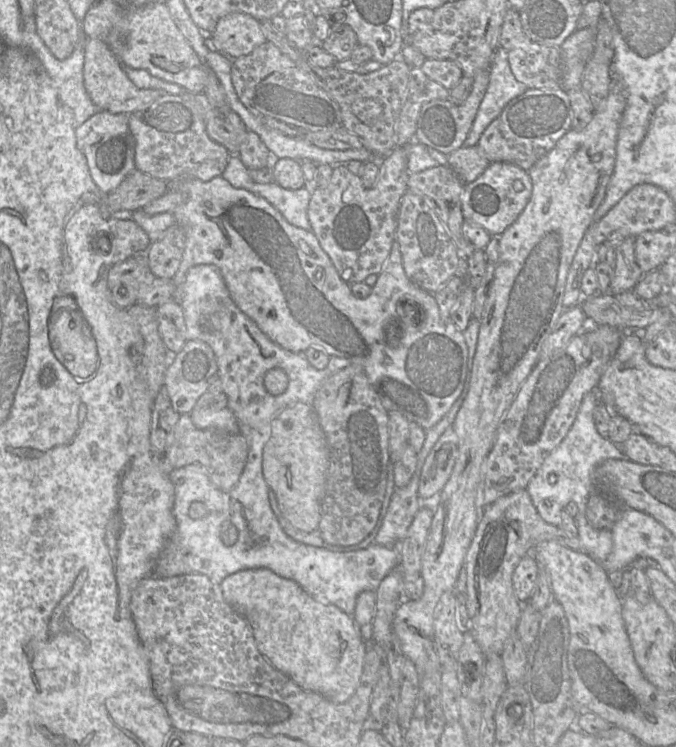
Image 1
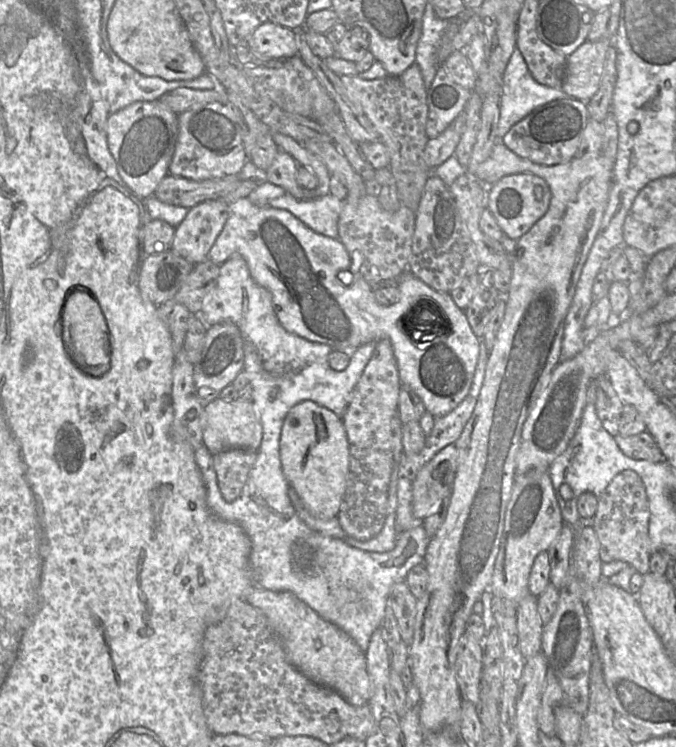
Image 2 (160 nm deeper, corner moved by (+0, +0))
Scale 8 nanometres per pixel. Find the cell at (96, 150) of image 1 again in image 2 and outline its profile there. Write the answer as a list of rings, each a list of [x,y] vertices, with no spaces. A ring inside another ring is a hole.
[[[158,99],[135,102],[109,116],[106,123],[106,133],[109,151],[124,184],[141,199],[153,196],[160,182],[169,175],[169,166],[178,140],[178,114]]]

